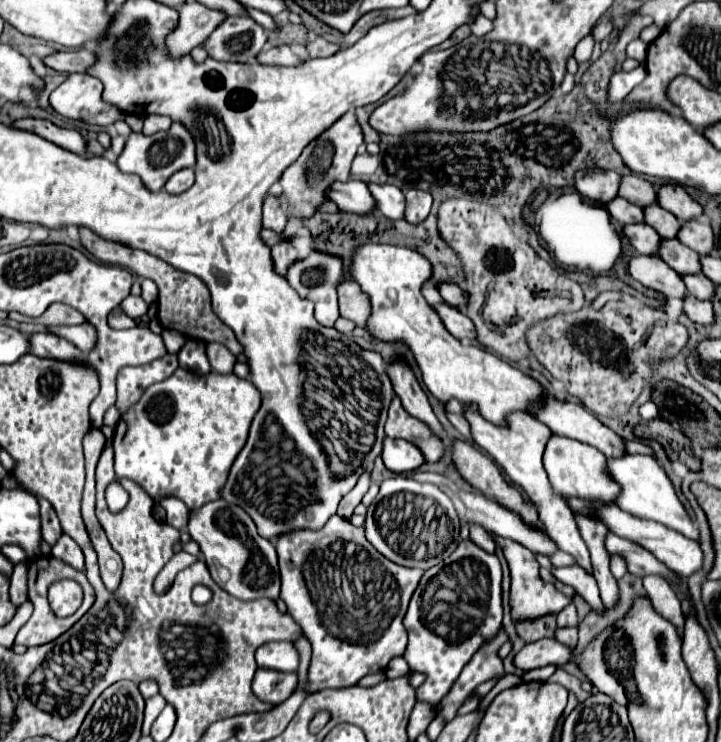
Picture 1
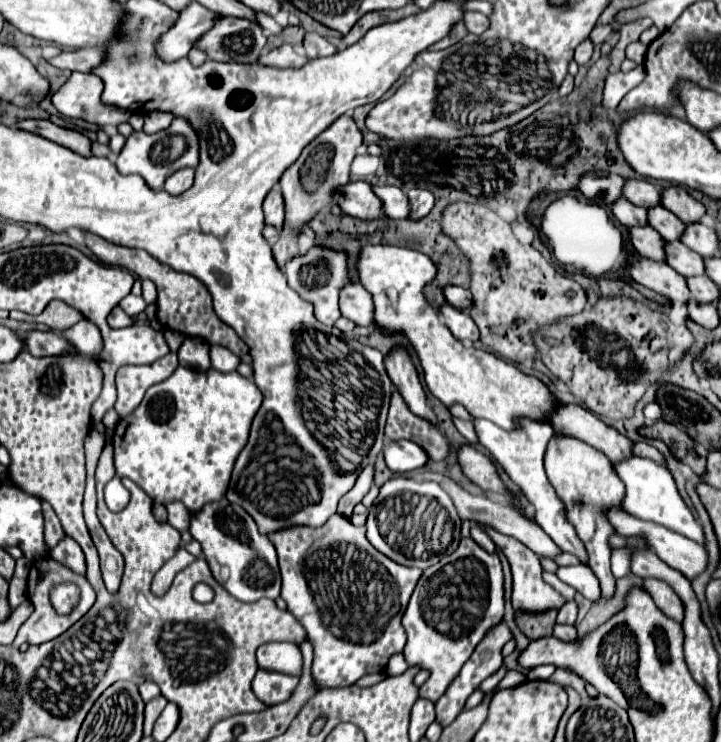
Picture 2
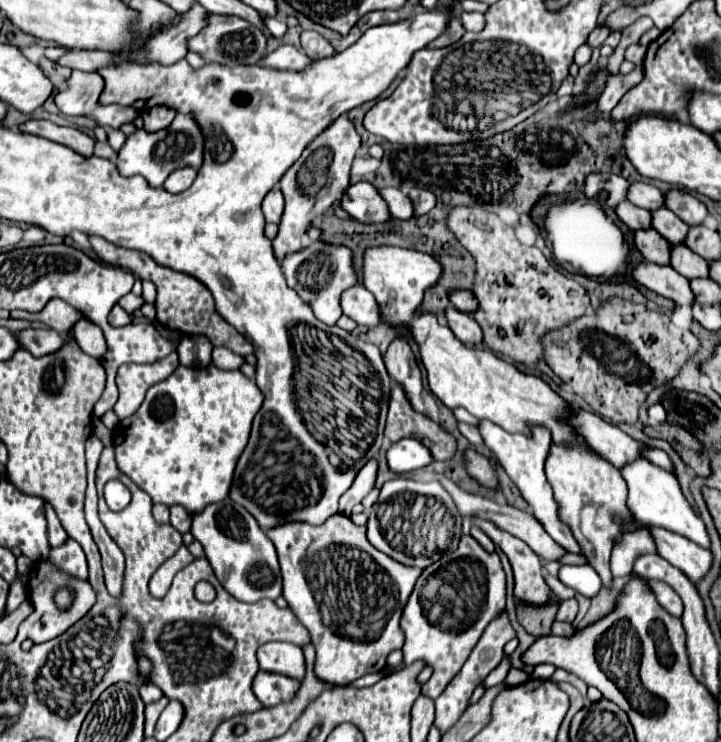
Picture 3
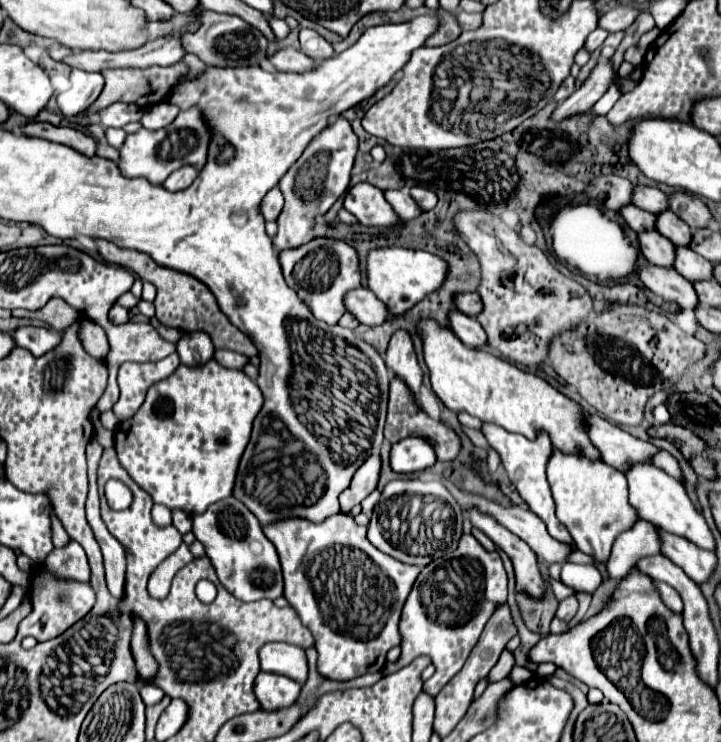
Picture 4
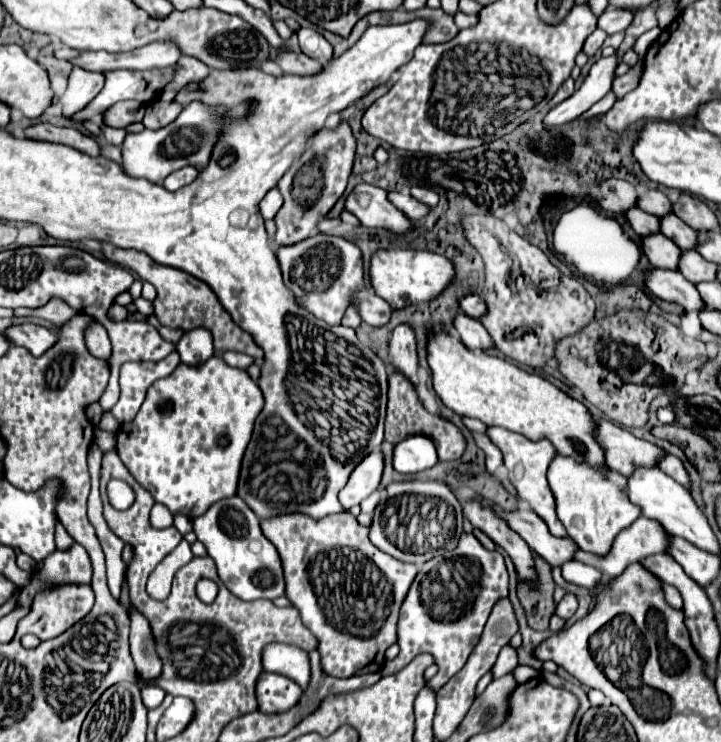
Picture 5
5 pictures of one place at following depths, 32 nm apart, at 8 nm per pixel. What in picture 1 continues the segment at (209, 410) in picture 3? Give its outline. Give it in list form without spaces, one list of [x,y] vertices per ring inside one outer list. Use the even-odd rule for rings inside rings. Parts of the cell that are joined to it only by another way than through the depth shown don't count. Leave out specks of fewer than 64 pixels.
[[[178,368],[174,376],[150,386],[134,408],[130,408],[114,430],[114,468],[118,478],[130,478],[140,484],[154,502],[164,498],[182,500],[188,510],[198,510],[206,502],[218,500],[222,494],[222,484],[246,444],[246,436],[254,414],[260,408],[260,392],[250,384],[250,380],[238,378],[236,374],[194,374],[190,370]]]

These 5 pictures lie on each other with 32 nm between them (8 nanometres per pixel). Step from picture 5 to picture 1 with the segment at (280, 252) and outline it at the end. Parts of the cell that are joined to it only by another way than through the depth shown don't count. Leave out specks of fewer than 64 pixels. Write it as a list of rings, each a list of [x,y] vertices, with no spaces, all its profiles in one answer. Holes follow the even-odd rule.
[[[312,250],[304,260],[296,260],[288,272],[286,272],[288,284],[302,296],[314,302],[314,314],[316,320],[324,326],[334,326],[334,322],[340,318],[338,312],[338,284],[344,280],[344,264],[338,256],[328,254],[328,252],[320,252],[320,250]]]

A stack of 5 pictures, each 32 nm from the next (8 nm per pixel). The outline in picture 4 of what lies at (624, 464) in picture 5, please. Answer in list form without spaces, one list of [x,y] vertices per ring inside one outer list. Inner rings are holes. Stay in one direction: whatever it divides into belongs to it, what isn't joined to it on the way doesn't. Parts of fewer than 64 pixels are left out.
[[[588,416],[588,426],[590,440],[602,452],[602,460],[618,468],[622,474],[626,474],[630,464],[648,464],[652,462],[652,456],[660,452],[654,444],[634,438],[600,416]]]

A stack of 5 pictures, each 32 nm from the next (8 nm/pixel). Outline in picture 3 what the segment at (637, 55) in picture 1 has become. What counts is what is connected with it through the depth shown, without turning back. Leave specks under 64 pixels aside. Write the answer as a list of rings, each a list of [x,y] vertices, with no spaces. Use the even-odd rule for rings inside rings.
[[[632,44],[632,46],[626,50],[626,60],[634,62],[636,66],[642,66],[644,54],[646,54],[646,48],[642,48],[640,44]]]

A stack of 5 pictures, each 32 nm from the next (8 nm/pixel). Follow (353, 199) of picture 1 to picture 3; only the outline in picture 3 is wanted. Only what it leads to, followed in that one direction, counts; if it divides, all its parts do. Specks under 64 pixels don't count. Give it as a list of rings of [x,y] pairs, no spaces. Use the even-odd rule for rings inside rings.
[[[358,182],[346,188],[342,208],[362,224],[386,224],[392,220],[386,202],[370,182]]]

